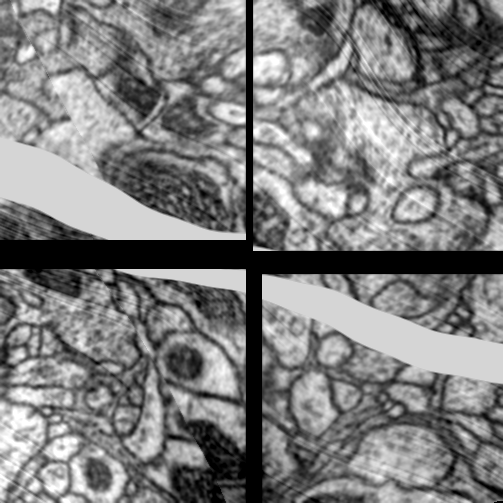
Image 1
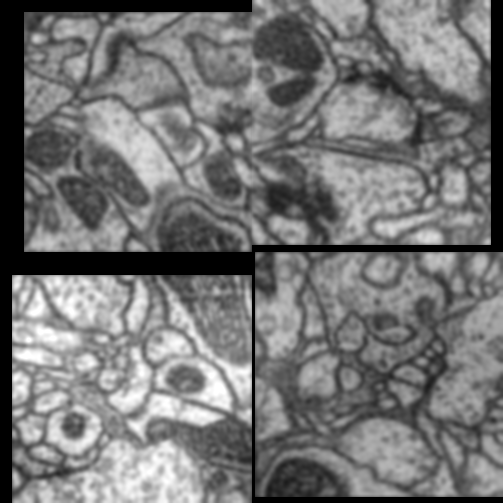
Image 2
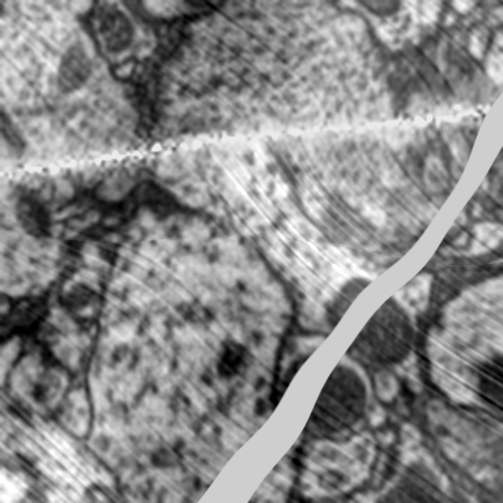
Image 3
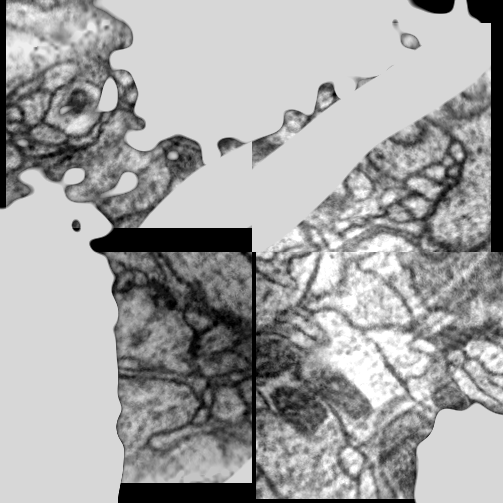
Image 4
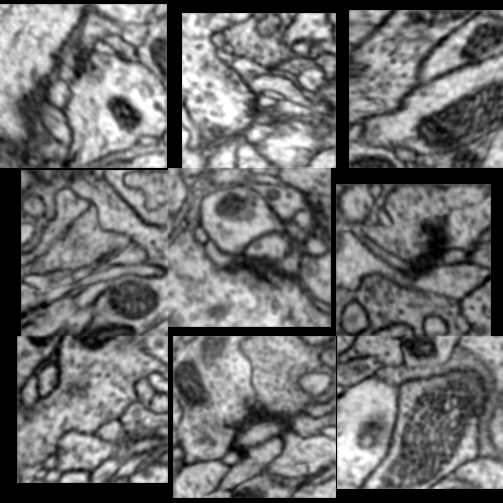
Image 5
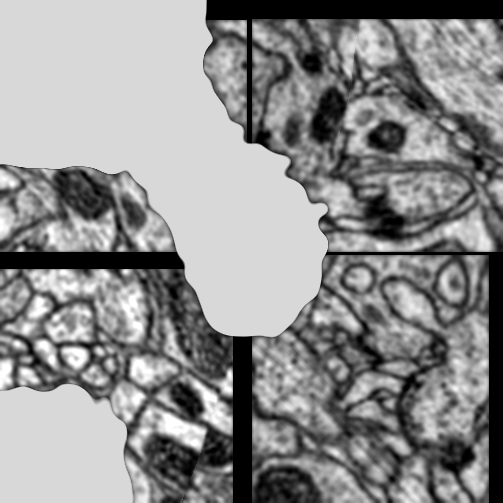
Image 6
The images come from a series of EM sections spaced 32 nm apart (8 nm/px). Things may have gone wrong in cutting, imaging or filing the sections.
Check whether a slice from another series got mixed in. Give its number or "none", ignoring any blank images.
3

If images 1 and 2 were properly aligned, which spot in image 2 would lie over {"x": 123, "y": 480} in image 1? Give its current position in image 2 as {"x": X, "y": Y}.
{"x": 97, "y": 431}

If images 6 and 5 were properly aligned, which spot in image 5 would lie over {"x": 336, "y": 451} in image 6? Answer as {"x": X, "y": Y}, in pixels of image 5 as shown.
{"x": 324, "y": 142}

